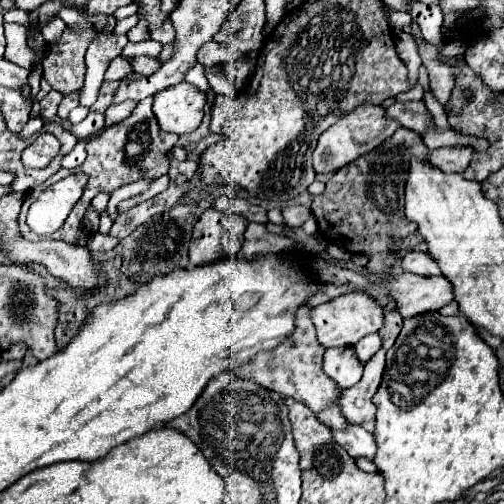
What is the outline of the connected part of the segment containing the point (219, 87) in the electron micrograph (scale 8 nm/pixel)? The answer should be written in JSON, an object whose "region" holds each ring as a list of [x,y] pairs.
{"region":[[[218,66],[205,68],[206,78],[214,92],[226,97],[237,94],[234,86],[226,79]]]}

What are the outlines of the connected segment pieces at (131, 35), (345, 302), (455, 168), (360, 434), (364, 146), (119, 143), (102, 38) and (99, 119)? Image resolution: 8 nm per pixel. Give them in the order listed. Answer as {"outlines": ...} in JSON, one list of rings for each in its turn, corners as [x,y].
{"outlines":[[[[140,17],[139,22],[126,34],[131,42],[141,42],[151,38],[148,23],[144,17]]],[[[347,292],[325,304],[311,308],[311,322],[317,330],[317,340],[325,348],[353,346],[363,336],[379,330],[379,326],[383,324],[383,308],[365,292]]],[[[439,148],[439,150],[433,150],[429,154],[429,164],[431,166],[439,166],[441,172],[447,172],[447,174],[461,174],[465,170],[465,166],[469,164],[469,158],[473,154],[469,154],[469,150],[453,150],[453,148]]],[[[351,424],[345,430],[331,430],[333,440],[347,450],[347,454],[351,454],[353,458],[357,456],[365,456],[369,460],[373,460],[373,454],[377,450],[375,442],[373,442],[373,434],[369,434],[363,426]]],[[[373,104],[357,106],[353,110],[353,114],[345,114],[345,118],[341,118],[341,122],[333,124],[329,130],[325,130],[325,134],[321,134],[321,138],[317,142],[317,148],[313,152],[313,170],[317,174],[335,172],[335,170],[343,168],[345,164],[357,160],[359,156],[367,154],[375,146],[379,146],[397,128],[399,128],[397,122],[385,120],[385,110],[381,106],[373,106]]],[[[145,98],[145,102],[139,102],[139,108],[133,112],[133,116],[129,116],[125,122],[119,122],[119,124],[111,126],[99,138],[93,138],[91,142],[87,142],[87,146],[85,146],[87,160],[79,168],[75,168],[75,170],[81,170],[89,176],[85,192],[83,192],[81,200],[75,204],[69,218],[65,220],[65,224],[59,228],[59,232],[55,232],[53,236],[47,236],[47,238],[63,240],[67,244],[77,244],[81,240],[83,216],[85,216],[91,200],[99,192],[109,192],[111,194],[111,192],[115,192],[117,188],[121,188],[125,184],[131,184],[131,182],[137,182],[137,180],[143,180],[143,178],[149,178],[149,180],[159,178],[159,176],[169,172],[167,154],[177,144],[177,136],[161,132],[161,128],[157,126],[157,120],[153,118],[151,100],[153,98]]],[[[99,32],[97,38],[89,44],[87,54],[85,54],[85,62],[87,62],[87,78],[85,78],[85,86],[81,88],[81,100],[79,104],[85,108],[91,108],[97,100],[99,88],[103,84],[103,74],[109,66],[109,62],[117,56],[121,56],[123,46],[127,44],[125,36],[117,36],[117,34],[105,34]]],[[[89,112],[87,117],[80,123],[72,125],[69,131],[75,134],[77,138],[85,138],[99,131],[99,128],[105,124],[105,116],[99,112]]]]}

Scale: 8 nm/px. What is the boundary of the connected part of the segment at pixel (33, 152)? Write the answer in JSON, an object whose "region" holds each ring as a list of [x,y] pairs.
{"region":[[[41,134],[29,148],[23,150],[23,164],[29,168],[45,168],[59,150],[59,142],[57,138],[53,138],[53,134]]]}

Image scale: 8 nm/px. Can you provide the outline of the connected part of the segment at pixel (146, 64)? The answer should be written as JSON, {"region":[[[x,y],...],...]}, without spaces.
{"region":[[[147,56],[133,58],[131,64],[133,64],[133,72],[143,74],[143,76],[151,76],[151,74],[155,74],[155,72],[161,68],[159,58],[147,58]]]}

